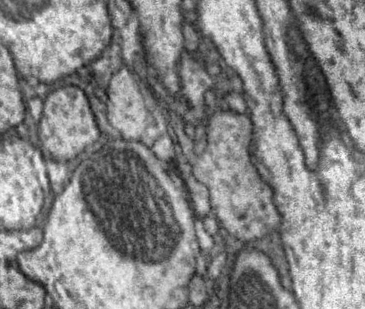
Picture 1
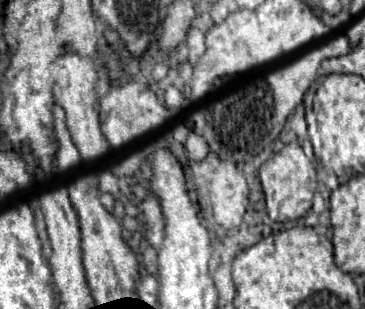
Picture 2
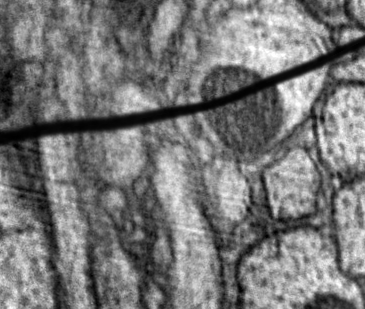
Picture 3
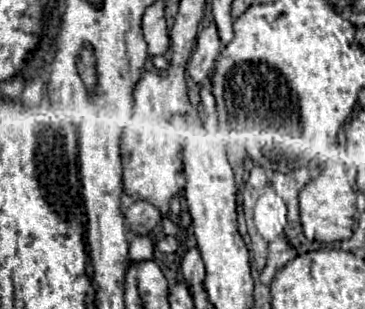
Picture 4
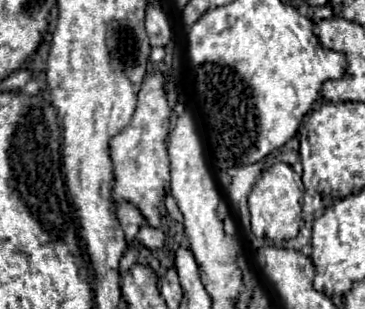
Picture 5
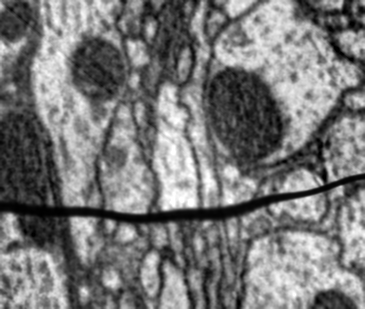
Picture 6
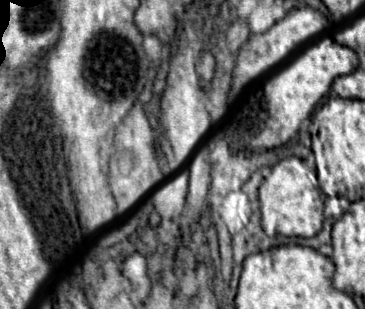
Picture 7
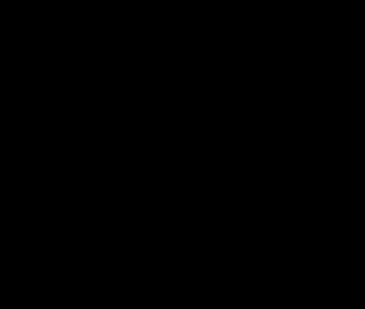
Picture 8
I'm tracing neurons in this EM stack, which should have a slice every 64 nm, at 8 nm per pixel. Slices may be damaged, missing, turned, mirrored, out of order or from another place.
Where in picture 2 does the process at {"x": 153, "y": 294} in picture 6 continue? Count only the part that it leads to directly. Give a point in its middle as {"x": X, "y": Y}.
{"x": 147, "y": 288}

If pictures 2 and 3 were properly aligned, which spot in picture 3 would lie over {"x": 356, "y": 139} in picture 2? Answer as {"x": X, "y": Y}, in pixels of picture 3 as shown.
{"x": 364, "y": 147}

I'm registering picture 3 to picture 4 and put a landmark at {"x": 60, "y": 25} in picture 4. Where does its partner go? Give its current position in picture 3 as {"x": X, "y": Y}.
{"x": 39, "y": 46}

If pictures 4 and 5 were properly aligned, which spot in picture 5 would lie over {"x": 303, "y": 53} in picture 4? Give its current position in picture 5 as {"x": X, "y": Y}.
{"x": 262, "y": 50}

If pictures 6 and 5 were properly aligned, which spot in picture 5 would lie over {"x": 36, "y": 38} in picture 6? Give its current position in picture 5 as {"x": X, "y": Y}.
{"x": 59, "y": 20}

